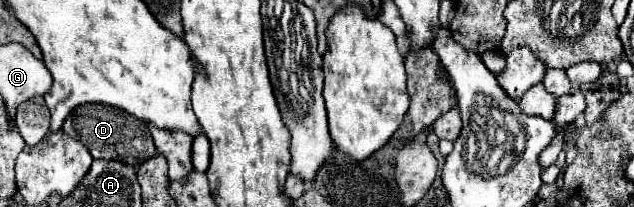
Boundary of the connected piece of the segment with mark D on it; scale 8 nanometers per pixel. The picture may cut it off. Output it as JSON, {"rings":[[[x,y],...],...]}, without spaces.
{"rings":[[[81,105],[73,109],[63,123],[63,131],[81,141],[95,159],[119,159],[127,165],[141,165],[157,153],[147,123],[107,105]]]}

